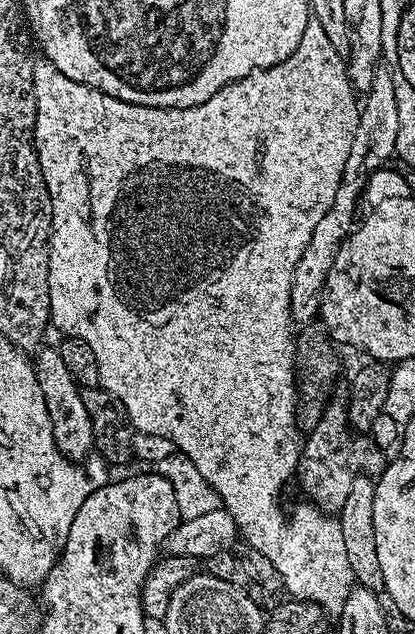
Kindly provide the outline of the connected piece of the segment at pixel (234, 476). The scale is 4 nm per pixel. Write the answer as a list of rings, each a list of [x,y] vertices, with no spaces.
[[[309,17],[306,32],[302,32],[302,40],[298,44],[298,48],[294,48],[294,52],[290,56],[286,56],[286,60],[282,60],[265,70],[255,70],[253,74],[247,74],[245,78],[240,78],[236,82],[228,82],[221,90],[214,92],[214,96],[210,96],[210,100],[190,108],[178,108],[177,106],[174,108],[150,108],[142,104],[130,104],[126,100],[118,100],[114,96],[90,88],[86,84],[78,84],[78,80],[70,80],[70,76],[62,76],[62,72],[58,72],[58,68],[54,68],[52,62],[40,56],[36,58],[34,64],[34,96],[36,97],[36,155],[40,161],[42,176],[46,180],[46,188],[50,192],[50,200],[52,201],[52,236],[48,248],[51,325],[55,329],[57,326],[61,330],[59,332],[61,335],[70,338],[81,338],[86,340],[86,344],[90,344],[90,349],[94,351],[94,356],[98,360],[100,385],[109,390],[124,405],[124,412],[129,423],[133,427],[136,426],[137,431],[145,430],[154,436],[166,436],[166,440],[174,443],[177,451],[183,454],[185,458],[189,458],[194,464],[194,468],[198,468],[198,472],[202,472],[202,476],[206,476],[206,484],[210,484],[210,488],[214,488],[214,492],[218,492],[222,509],[236,521],[239,537],[250,548],[262,552],[263,556],[266,556],[271,564],[274,564],[275,571],[281,576],[285,591],[295,601],[314,603],[319,610],[324,611],[325,615],[339,616],[348,599],[348,593],[354,585],[354,579],[350,572],[350,560],[346,556],[346,543],[342,540],[340,519],[325,514],[319,506],[311,504],[294,507],[292,515],[287,518],[284,515],[283,508],[280,507],[280,493],[283,492],[284,485],[288,481],[290,483],[293,481],[296,466],[300,462],[300,447],[302,445],[302,434],[296,431],[296,393],[298,393],[298,387],[296,385],[294,327],[290,316],[290,280],[294,280],[294,267],[298,265],[298,260],[302,260],[302,252],[306,252],[306,244],[310,244],[310,236],[313,234],[318,220],[322,220],[322,216],[326,216],[326,211],[330,209],[330,204],[334,204],[334,192],[338,192],[338,184],[342,180],[342,172],[346,168],[346,159],[350,156],[350,144],[354,144],[354,128],[358,128],[358,116],[360,115],[358,94],[357,91],[353,90],[348,79],[346,62],[341,51],[336,50],[334,44],[330,44],[322,24],[318,24],[316,18]]]

